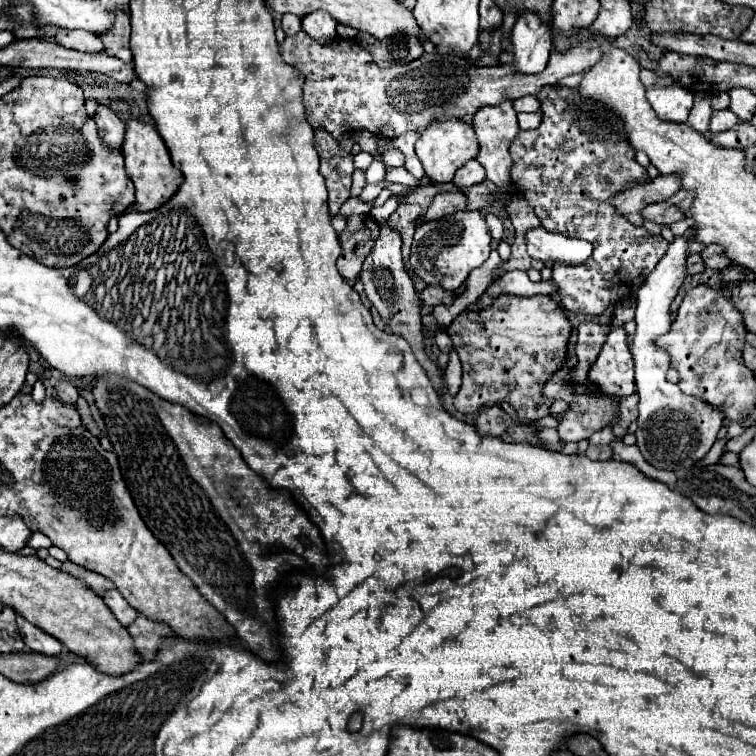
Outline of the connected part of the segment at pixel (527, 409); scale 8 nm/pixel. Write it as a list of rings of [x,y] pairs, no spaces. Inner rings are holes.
[[[499,296],[487,308],[477,308],[471,304],[463,314],[459,314],[447,334],[453,340],[453,348],[457,350],[461,364],[463,364],[463,384],[455,396],[455,408],[463,414],[479,412],[485,406],[493,406],[499,402],[509,402],[519,418],[525,420],[541,420],[549,414],[551,400],[541,400],[539,392],[541,386],[549,380],[549,376],[559,370],[561,362],[567,354],[567,342],[571,336],[571,324],[567,316],[561,312],[559,302],[549,296],[533,296],[533,298],[519,298],[519,296]]]

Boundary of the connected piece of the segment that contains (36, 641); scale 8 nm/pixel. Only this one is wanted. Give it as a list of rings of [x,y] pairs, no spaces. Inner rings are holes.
[[[17,616],[17,628],[21,632],[23,642],[33,650],[33,652],[41,652],[47,656],[57,656],[61,652],[61,642],[57,638],[53,638],[51,634],[43,632],[41,628],[33,626],[31,622],[27,622],[23,616]]]

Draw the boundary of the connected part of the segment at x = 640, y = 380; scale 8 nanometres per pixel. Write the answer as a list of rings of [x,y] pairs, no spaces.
[[[677,236],[675,242],[669,244],[667,254],[659,260],[659,264],[639,288],[635,310],[637,332],[631,340],[631,354],[635,360],[635,386],[639,394],[639,428],[635,432],[637,446],[649,464],[663,470],[693,466],[711,450],[717,432],[723,426],[721,410],[707,406],[707,402],[701,402],[695,396],[683,394],[677,384],[667,380],[671,356],[655,344],[661,334],[667,334],[671,330],[671,302],[687,276],[687,254],[687,240],[683,236]]]

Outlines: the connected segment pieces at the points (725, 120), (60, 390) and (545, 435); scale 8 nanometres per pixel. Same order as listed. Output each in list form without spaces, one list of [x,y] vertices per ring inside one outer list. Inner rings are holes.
[[[727,108],[727,110],[715,110],[713,112],[713,118],[711,118],[711,126],[709,126],[709,132],[711,134],[719,134],[719,132],[725,132],[729,130],[731,126],[735,126],[739,122],[739,118]]]
[[[61,380],[61,382],[55,386],[55,394],[57,394],[57,398],[59,398],[61,402],[65,402],[65,404],[75,404],[75,402],[77,402],[77,396],[79,396],[79,392],[75,390],[75,386],[73,386],[71,382],[67,382],[67,380]]]
[[[541,428],[538,431],[538,438],[543,440],[549,449],[559,449],[560,438],[555,428]]]

